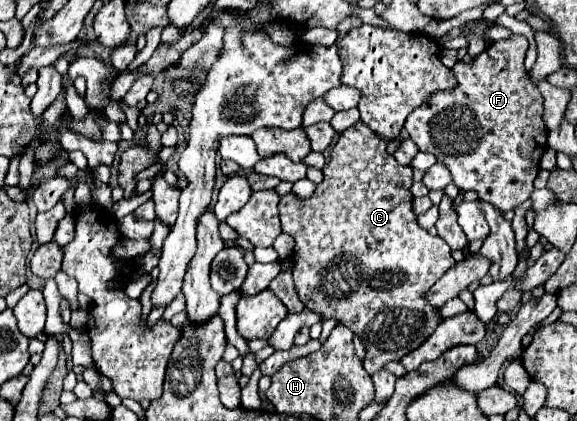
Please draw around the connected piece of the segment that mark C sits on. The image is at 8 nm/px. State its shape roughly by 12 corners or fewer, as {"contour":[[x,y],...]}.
{"contour":[[357,121],[279,201],[299,299],[370,375],[433,333],[455,265]]}

